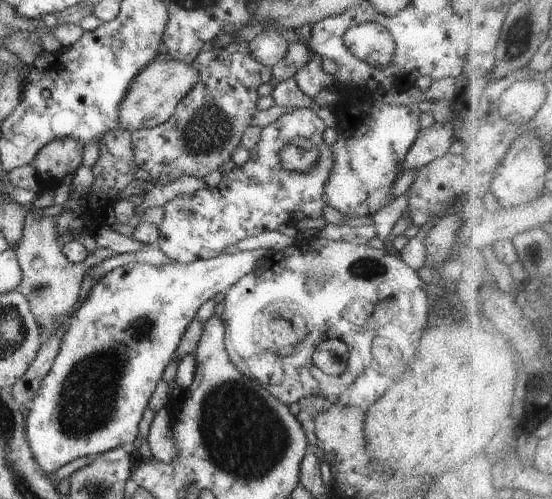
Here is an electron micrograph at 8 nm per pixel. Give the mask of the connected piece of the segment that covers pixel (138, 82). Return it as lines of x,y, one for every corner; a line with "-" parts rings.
168,53
163,55
163,58
147,64
129,84
125,100
121,100
119,126
132,132
143,128
154,128
167,122
175,113
177,104
199,84
199,78
201,74
197,72
197,68
193,68
193,64
175,60

